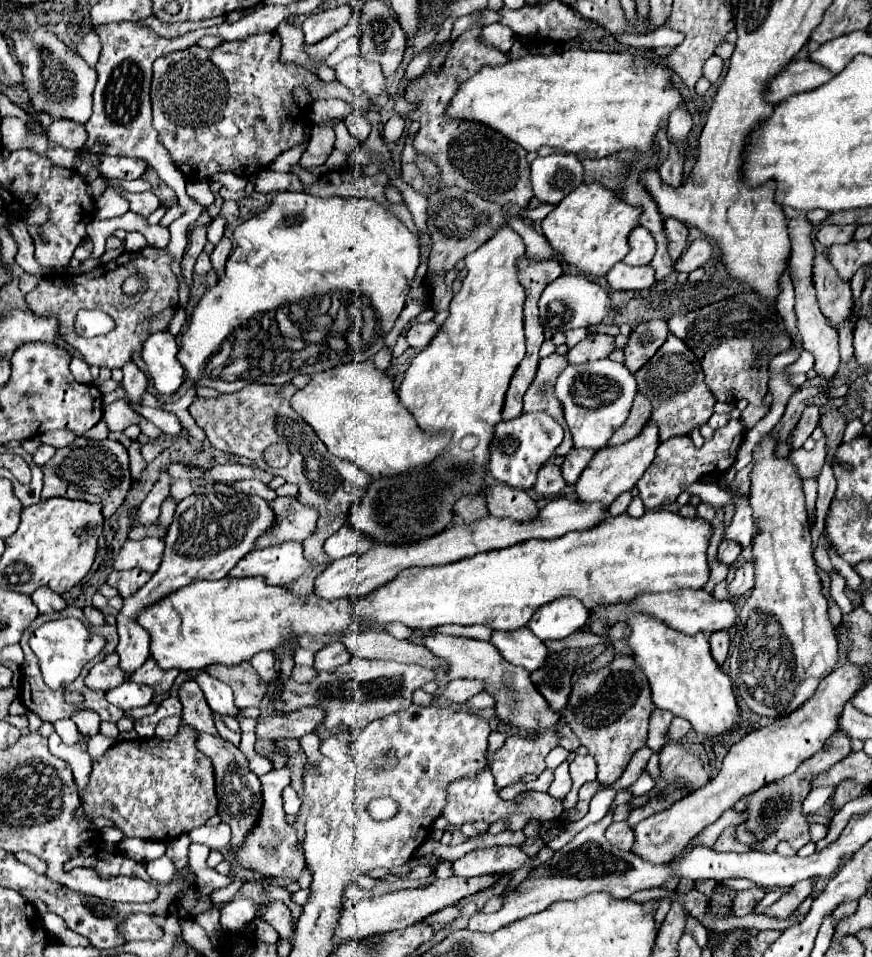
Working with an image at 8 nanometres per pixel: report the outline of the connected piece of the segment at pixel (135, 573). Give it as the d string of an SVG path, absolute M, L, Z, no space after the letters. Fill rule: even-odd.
M140 568L114 570L114 572L108 576L108 586L116 588L122 598L128 598L128 596L132 596L134 592L138 592L148 580L150 580L150 574L144 572L144 570L140 570Z

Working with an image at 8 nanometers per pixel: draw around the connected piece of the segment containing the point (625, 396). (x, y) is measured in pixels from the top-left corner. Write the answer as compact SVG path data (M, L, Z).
M598 360L580 366L566 366L556 382L556 398L564 406L564 418L574 438L574 448L600 450L610 436L626 422L636 394L636 380L622 362Z

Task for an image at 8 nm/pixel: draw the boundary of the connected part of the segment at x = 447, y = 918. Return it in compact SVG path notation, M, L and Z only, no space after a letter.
M456 906L446 907L426 918L424 921L427 924L448 924L455 920L460 913L460 909Z

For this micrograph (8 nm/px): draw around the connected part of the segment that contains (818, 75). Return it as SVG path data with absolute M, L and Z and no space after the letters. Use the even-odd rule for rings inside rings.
M810 58L808 60L794 60L788 64L788 68L784 72L780 72L770 82L766 98L772 104L780 104L794 94L816 90L818 86L826 84L832 78L834 78L834 74L828 68L812 62Z

